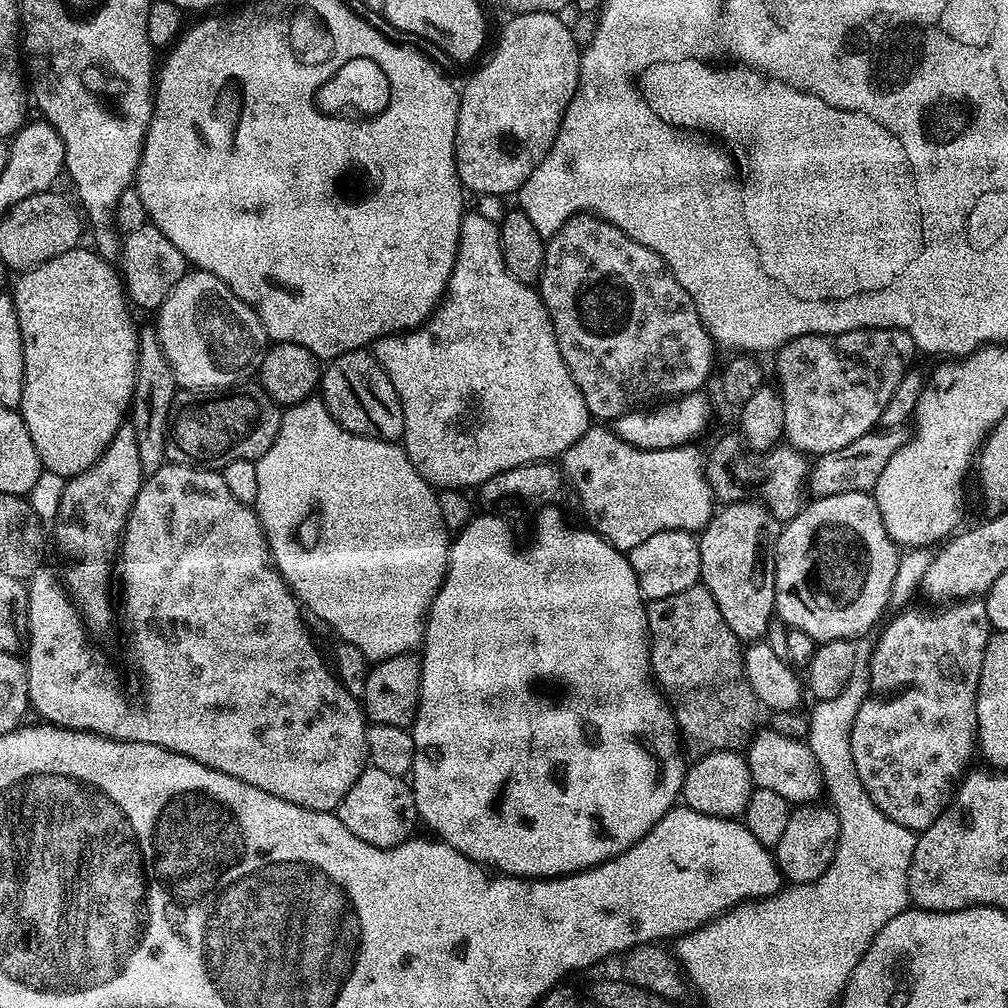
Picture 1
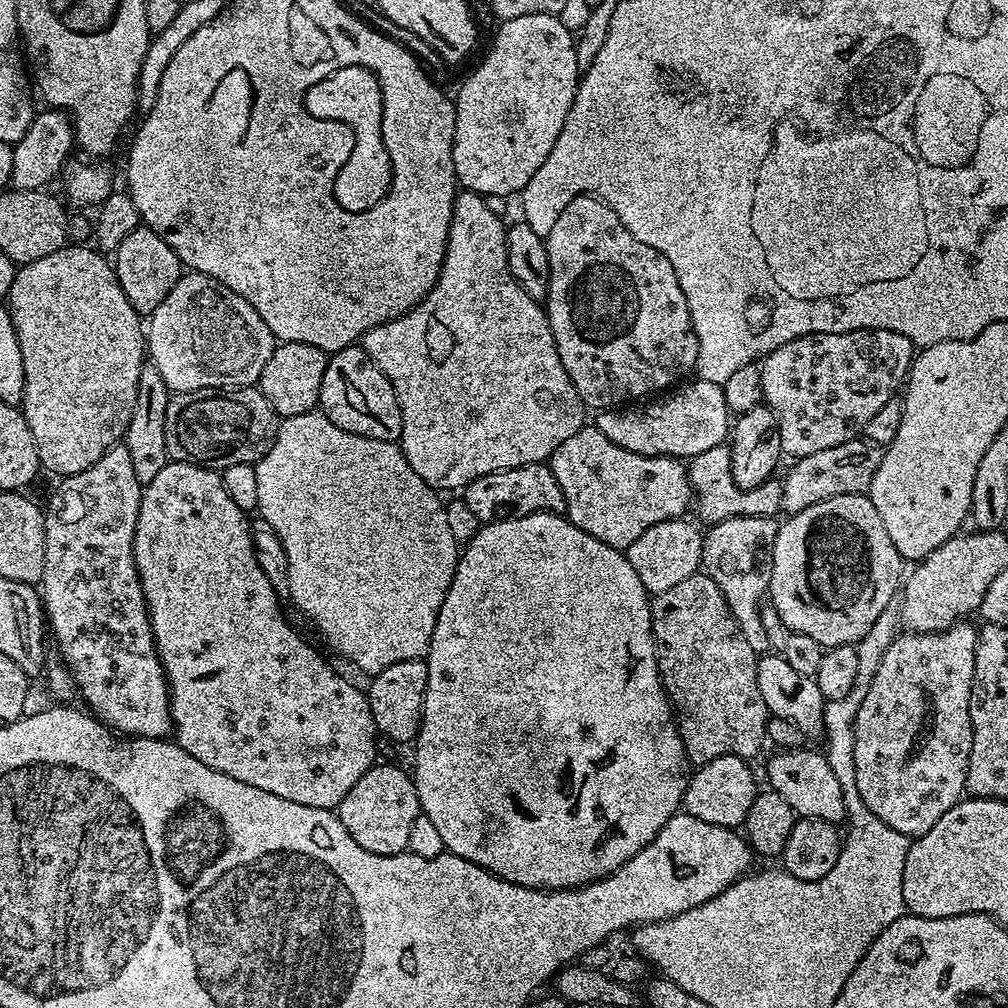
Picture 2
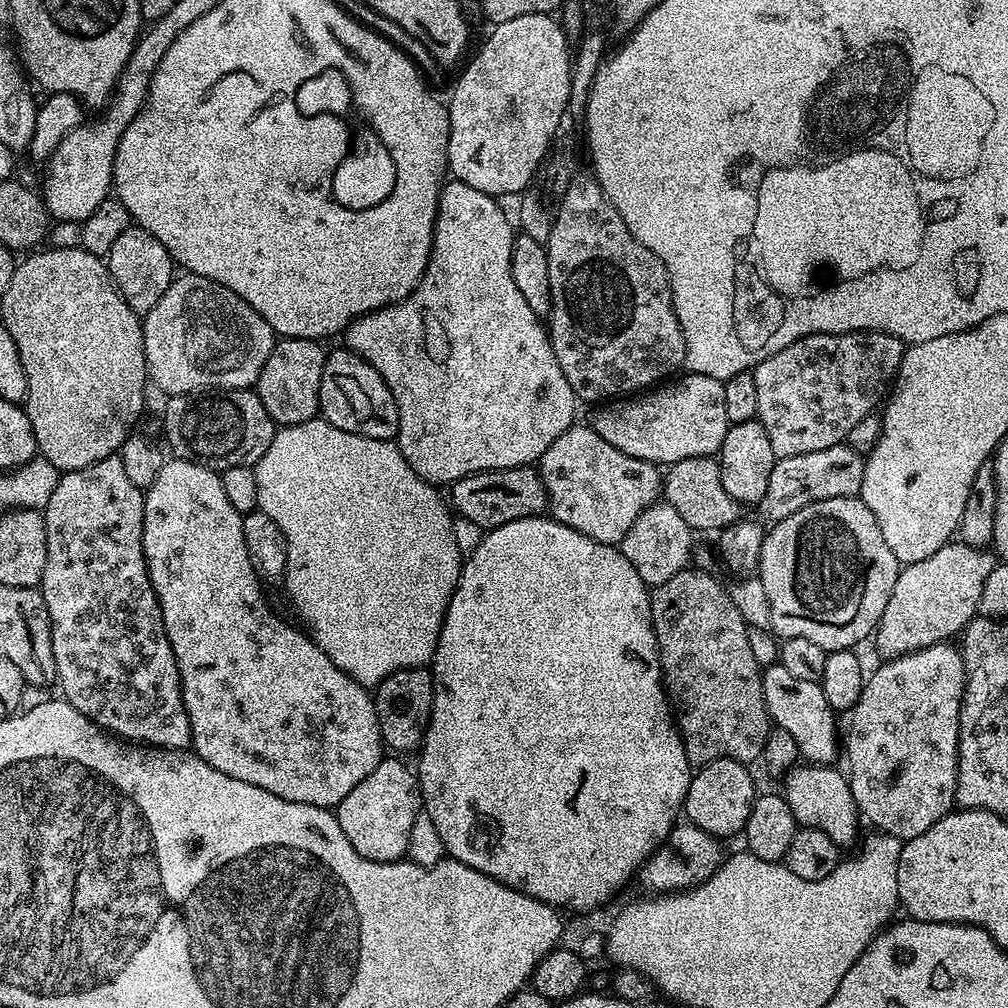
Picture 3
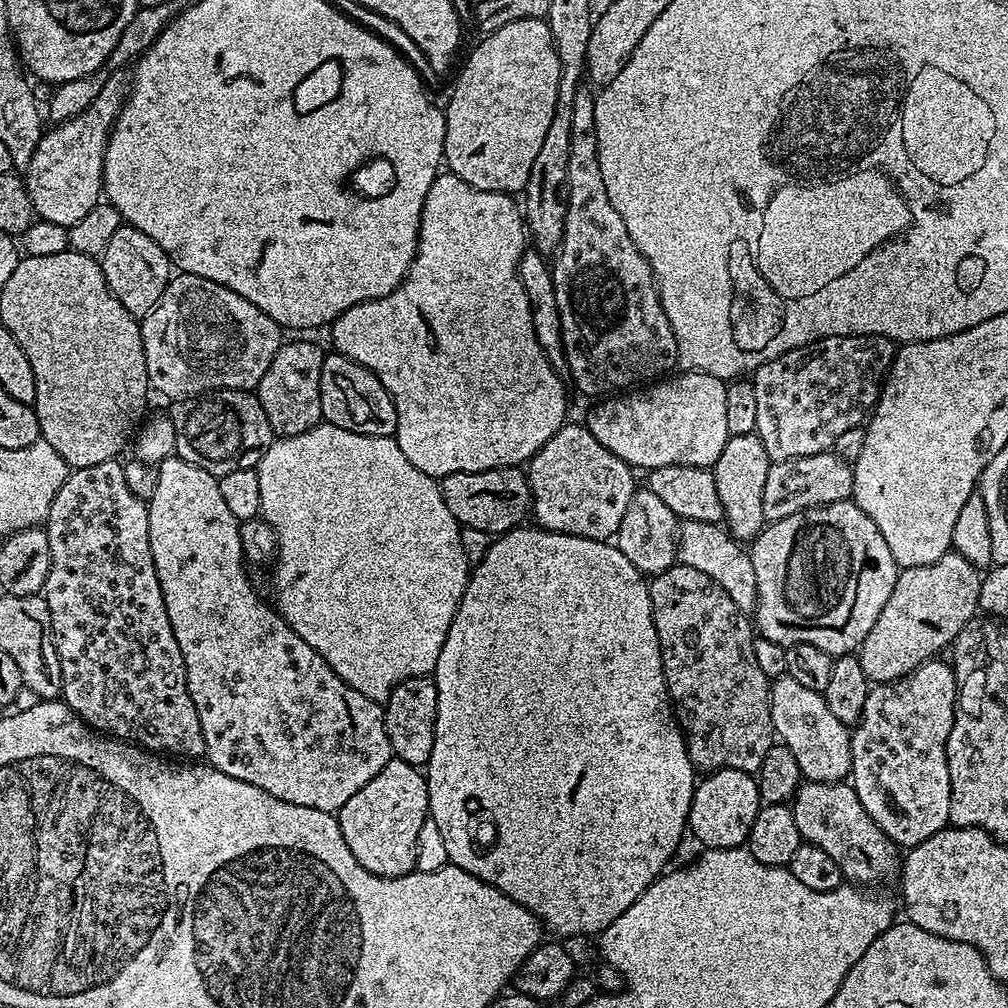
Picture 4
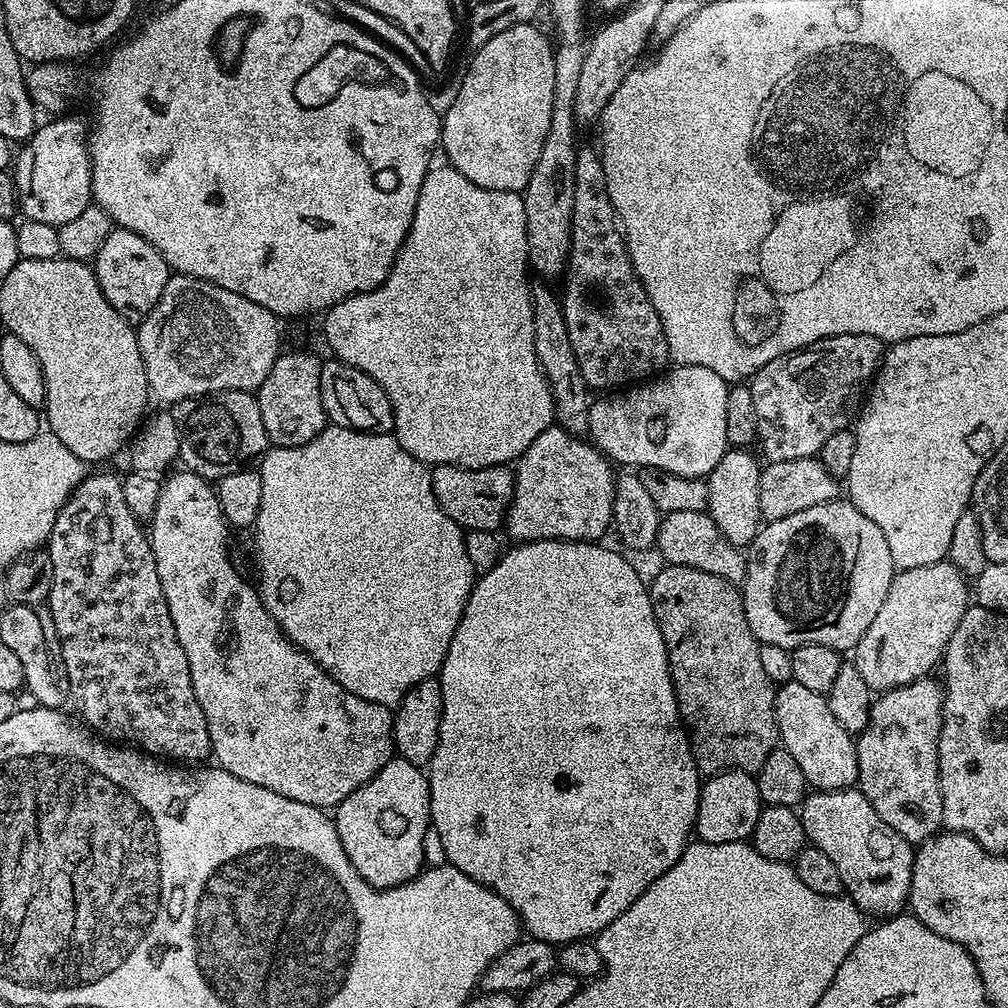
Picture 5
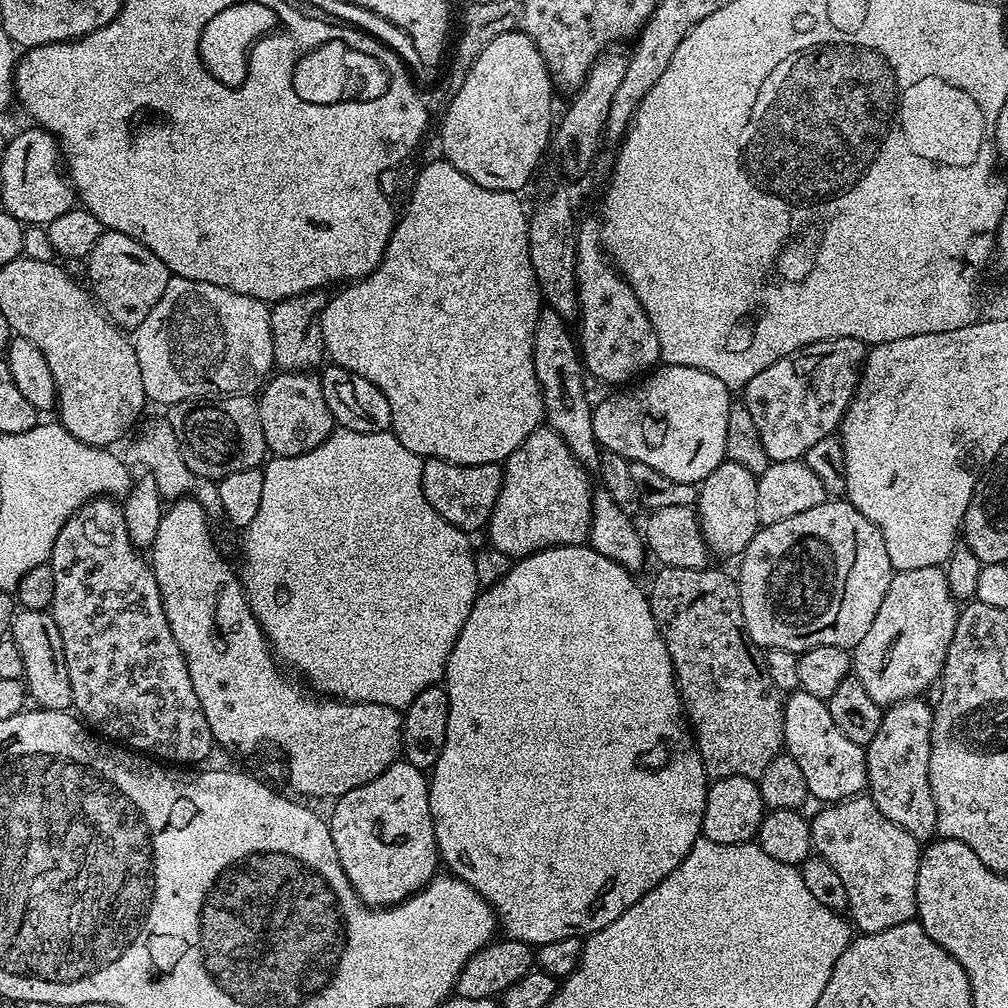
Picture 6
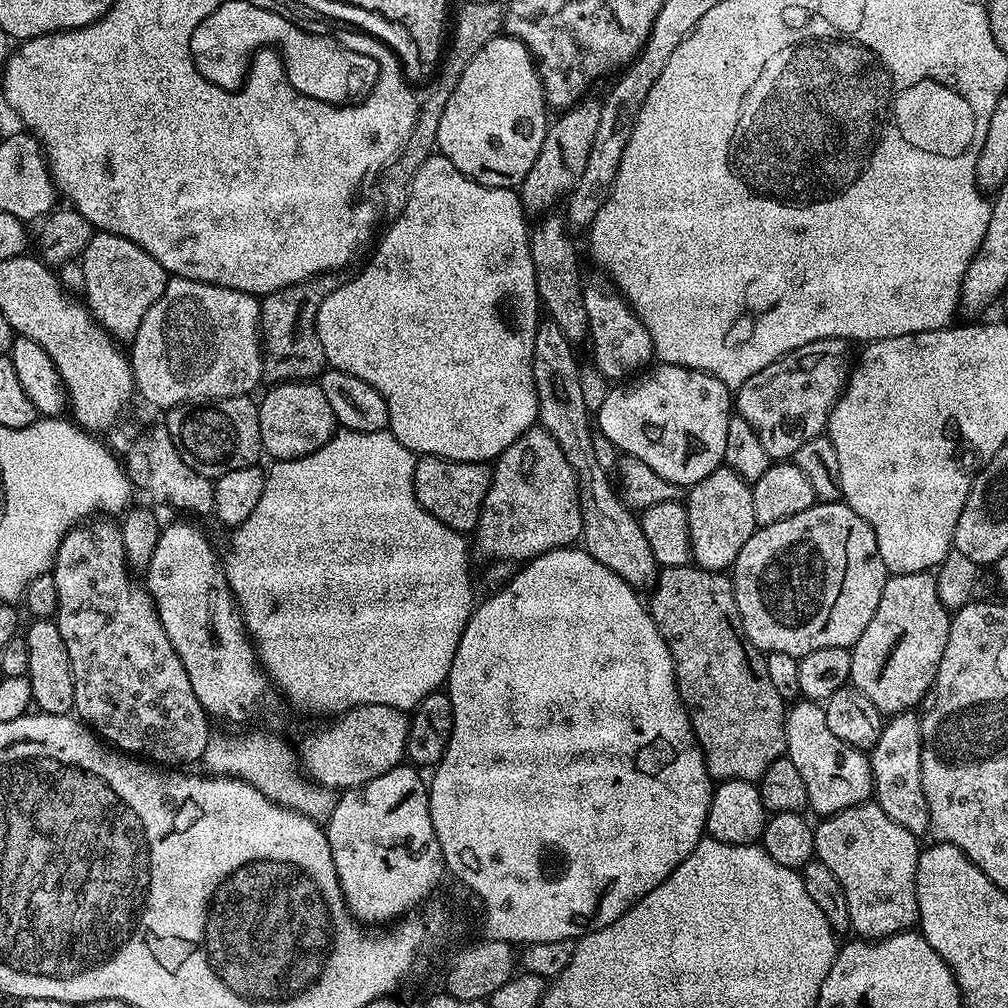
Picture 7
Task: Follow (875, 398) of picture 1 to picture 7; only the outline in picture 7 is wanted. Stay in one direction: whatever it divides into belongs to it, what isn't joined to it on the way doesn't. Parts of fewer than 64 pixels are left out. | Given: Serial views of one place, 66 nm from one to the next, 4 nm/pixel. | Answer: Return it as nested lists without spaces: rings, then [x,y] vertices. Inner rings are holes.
[[[819,340],[798,346],[791,356],[770,362],[766,370],[758,370],[754,378],[746,378],[742,387],[735,389],[734,408],[758,434],[758,442],[766,449],[773,462],[784,462],[795,457],[802,442],[825,435],[828,415],[844,391],[850,371],[847,340]]]

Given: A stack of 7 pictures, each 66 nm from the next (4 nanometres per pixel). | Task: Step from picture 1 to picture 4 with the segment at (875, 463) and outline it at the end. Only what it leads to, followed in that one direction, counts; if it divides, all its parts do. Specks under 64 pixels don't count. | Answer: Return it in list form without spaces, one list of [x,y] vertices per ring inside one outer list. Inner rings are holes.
[[[832,450],[773,462],[766,474],[766,487],[762,489],[765,521],[790,518],[790,514],[798,514],[807,508],[849,499],[854,486],[852,469],[853,465],[849,461],[841,460]]]

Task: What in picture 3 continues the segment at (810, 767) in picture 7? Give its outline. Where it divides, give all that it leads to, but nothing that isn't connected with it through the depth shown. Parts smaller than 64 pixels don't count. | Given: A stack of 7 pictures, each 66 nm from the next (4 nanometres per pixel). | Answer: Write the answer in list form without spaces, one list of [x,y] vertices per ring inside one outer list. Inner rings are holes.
[[[778,662],[763,669],[762,694],[766,702],[769,721],[775,727],[785,728],[798,745],[801,757],[807,763],[817,766],[832,766],[837,763],[836,751],[841,751],[842,744],[836,741],[837,713],[832,711],[826,694],[822,694],[819,684],[805,682],[795,674],[786,671],[786,666]]]

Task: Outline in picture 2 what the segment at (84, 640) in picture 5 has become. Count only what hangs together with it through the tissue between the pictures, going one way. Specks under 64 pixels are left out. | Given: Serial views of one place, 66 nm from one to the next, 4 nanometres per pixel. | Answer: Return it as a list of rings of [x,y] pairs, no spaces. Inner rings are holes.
[[[125,443],[115,444],[94,466],[82,470],[73,476],[65,476],[60,484],[52,492],[48,504],[44,508],[44,525],[46,526],[46,558],[42,566],[42,578],[39,587],[42,589],[42,603],[46,613],[46,624],[50,629],[50,636],[56,639],[60,647],[59,659],[72,675],[72,683],[78,696],[81,696],[88,705],[87,711],[95,716],[101,724],[107,724],[109,728],[128,738],[143,738],[145,740],[163,740],[173,731],[172,726],[172,698],[168,690],[168,675],[164,672],[164,663],[160,661],[160,655],[156,652],[156,643],[152,633],[152,623],[148,617],[148,603],[142,590],[140,575],[136,569],[136,555],[134,554],[134,534],[138,522],[138,510],[140,509],[140,484],[130,462],[130,450]]]

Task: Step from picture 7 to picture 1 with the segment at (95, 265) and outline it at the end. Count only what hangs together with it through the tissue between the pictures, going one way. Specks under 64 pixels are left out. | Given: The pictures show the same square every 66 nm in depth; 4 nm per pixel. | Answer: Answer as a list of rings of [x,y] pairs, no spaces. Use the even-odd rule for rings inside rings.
[[[144,223],[140,229],[123,237],[118,257],[118,271],[124,282],[124,291],[137,309],[152,308],[158,310],[162,302],[178,286],[178,282],[189,271],[190,265],[185,260],[182,250],[162,234],[152,223]]]

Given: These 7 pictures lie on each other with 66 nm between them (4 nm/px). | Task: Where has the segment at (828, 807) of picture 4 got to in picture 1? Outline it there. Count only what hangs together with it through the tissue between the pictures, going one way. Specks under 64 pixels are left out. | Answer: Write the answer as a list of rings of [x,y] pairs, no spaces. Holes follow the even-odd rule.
[[[764,726],[757,731],[752,743],[748,745],[746,759],[753,785],[756,788],[774,790],[774,794],[782,794],[782,798],[786,798],[789,805],[811,804],[825,795],[820,763],[803,740],[787,740],[770,726]]]

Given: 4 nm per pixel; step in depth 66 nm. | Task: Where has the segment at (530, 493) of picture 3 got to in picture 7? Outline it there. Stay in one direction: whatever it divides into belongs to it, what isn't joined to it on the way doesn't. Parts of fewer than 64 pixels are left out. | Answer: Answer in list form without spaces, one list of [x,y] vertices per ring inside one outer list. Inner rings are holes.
[[[420,456],[416,461],[414,482],[416,501],[438,522],[450,526],[454,531],[468,534],[473,531],[480,517],[486,494],[492,485],[492,469],[487,463],[448,460],[444,456]]]

